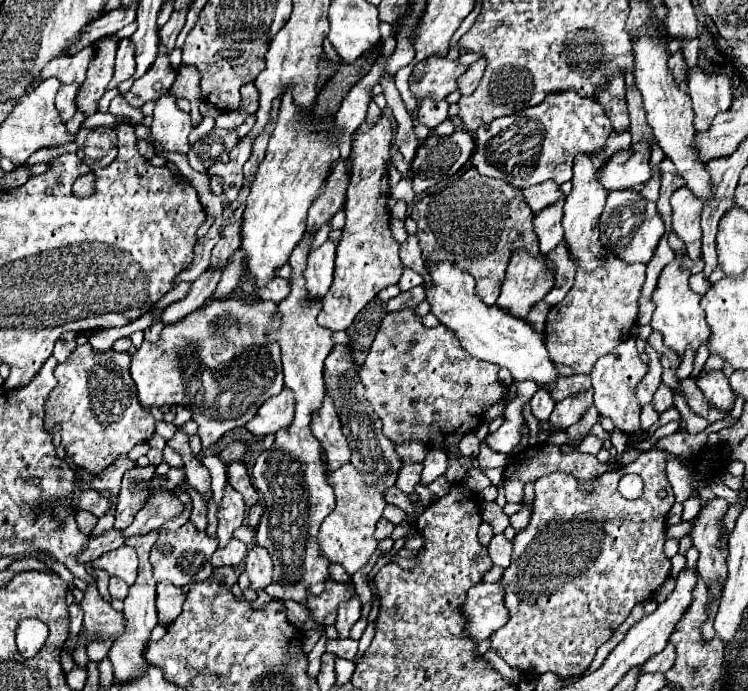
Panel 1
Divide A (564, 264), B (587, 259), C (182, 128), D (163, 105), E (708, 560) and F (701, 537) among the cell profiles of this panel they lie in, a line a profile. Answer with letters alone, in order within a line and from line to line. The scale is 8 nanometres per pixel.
A
B
C D
E F

